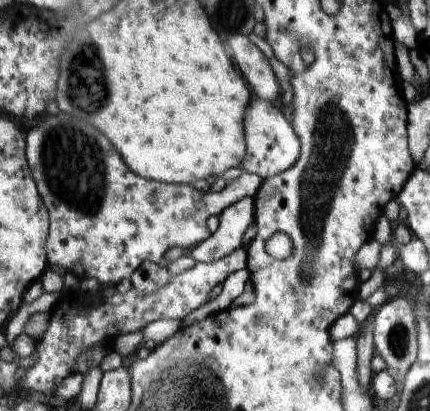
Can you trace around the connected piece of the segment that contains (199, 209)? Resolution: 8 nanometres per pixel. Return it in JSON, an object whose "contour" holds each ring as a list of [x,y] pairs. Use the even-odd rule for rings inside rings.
{"contour":[[[60,113],[60,115],[48,115],[46,119],[40,117],[38,121],[34,122],[34,127],[30,131],[25,131],[26,139],[26,159],[28,159],[28,166],[30,173],[34,179],[36,185],[38,185],[38,194],[42,199],[46,209],[48,209],[49,216],[49,233],[48,241],[46,241],[46,251],[48,251],[48,261],[51,265],[59,265],[67,270],[70,274],[76,276],[76,278],[82,280],[84,278],[96,279],[102,287],[114,286],[123,280],[130,280],[131,277],[141,265],[146,261],[158,264],[166,254],[168,249],[174,247],[180,247],[180,249],[193,249],[206,240],[209,240],[210,233],[206,229],[206,217],[210,215],[220,216],[224,209],[234,205],[237,201],[244,199],[244,197],[253,197],[258,191],[258,187],[262,184],[263,178],[253,173],[243,171],[240,177],[236,178],[230,183],[227,183],[223,191],[196,191],[194,187],[188,187],[188,185],[162,183],[162,181],[150,181],[150,179],[142,179],[138,175],[134,175],[128,165],[124,165],[122,157],[118,155],[118,145],[114,145],[114,141],[108,141],[96,127],[88,125],[86,121],[82,119],[76,119],[76,117],[70,117],[66,113]]]}

